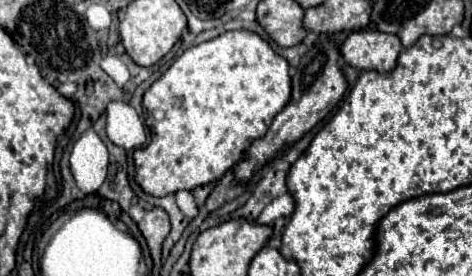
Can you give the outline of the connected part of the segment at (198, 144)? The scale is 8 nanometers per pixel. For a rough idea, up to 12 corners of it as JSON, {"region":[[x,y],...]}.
{"region":[[251,30],[191,46],[143,94],[153,196],[217,182],[289,102]]}

